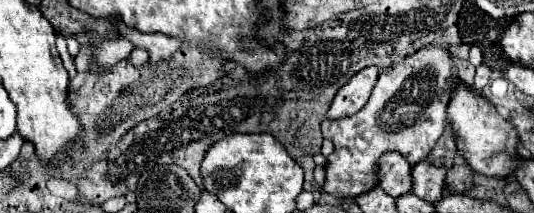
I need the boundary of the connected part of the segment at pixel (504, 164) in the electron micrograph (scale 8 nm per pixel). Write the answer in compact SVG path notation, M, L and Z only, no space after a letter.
M460 81L454 87L452 99L448 103L448 123L454 131L454 139L462 157L472 169L482 175L492 175L500 179L512 175L514 157L518 155L518 137L512 125L504 117L500 117L496 107L492 107L490 99L476 95L466 83Z

